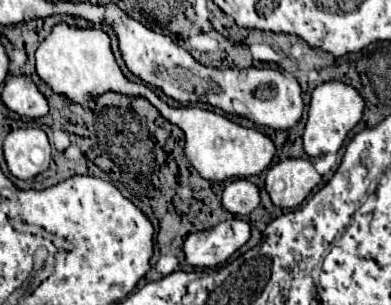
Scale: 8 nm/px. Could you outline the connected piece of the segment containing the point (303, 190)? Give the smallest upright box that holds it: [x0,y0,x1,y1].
[266,158,320,208]

